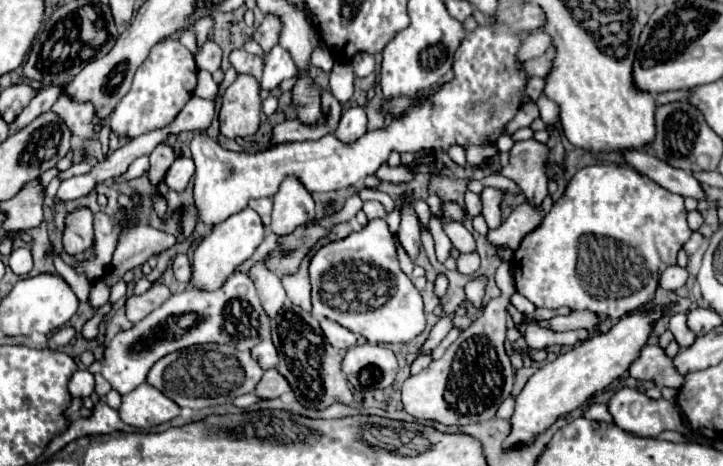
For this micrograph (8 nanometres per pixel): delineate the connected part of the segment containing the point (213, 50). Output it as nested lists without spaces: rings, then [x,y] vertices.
[[[208,38],[202,48],[196,54],[196,64],[200,70],[208,70],[208,72],[216,72],[220,68],[220,60],[222,60],[222,50],[220,46]]]

